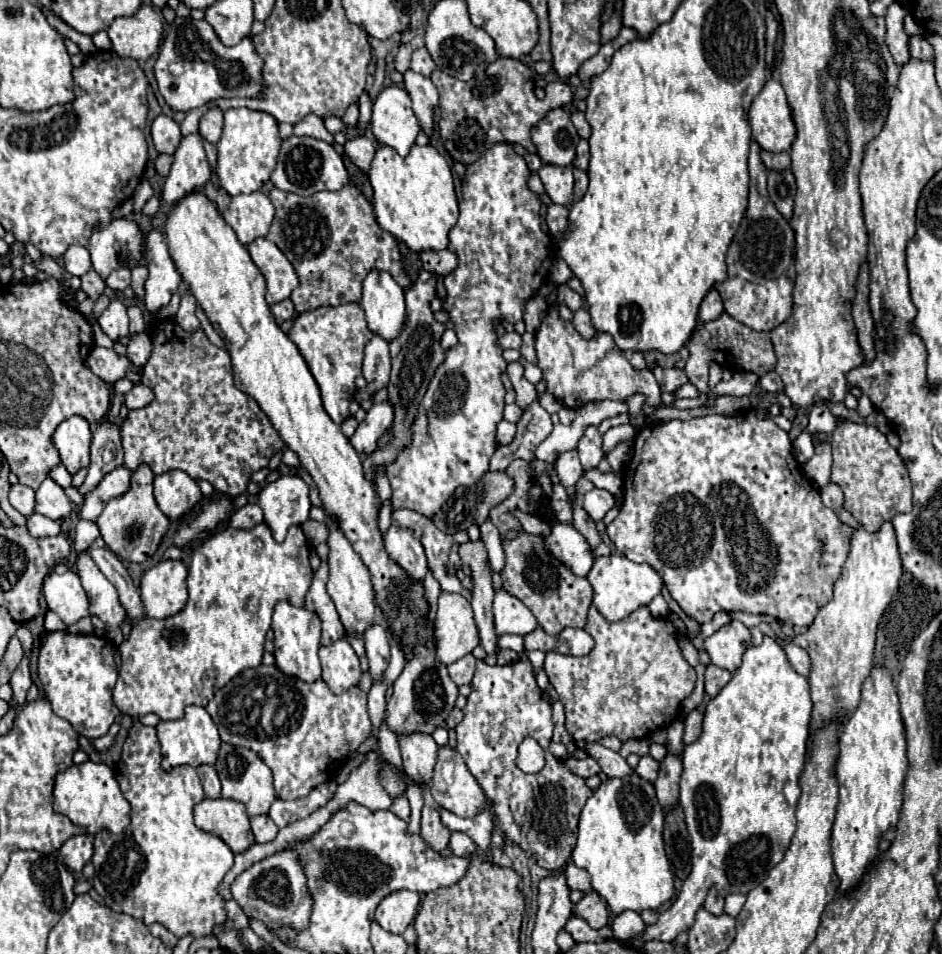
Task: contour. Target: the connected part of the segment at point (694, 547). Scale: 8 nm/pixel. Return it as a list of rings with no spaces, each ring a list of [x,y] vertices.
[[[749,410],[747,414],[739,416],[699,416],[689,422],[683,420],[669,420],[667,424],[645,426],[633,440],[633,458],[623,474],[623,504],[617,518],[607,526],[607,534],[613,540],[615,548],[633,562],[647,562],[655,570],[659,570],[661,578],[665,580],[667,590],[671,592],[673,600],[699,624],[711,622],[717,612],[749,612],[749,614],[767,614],[795,626],[811,626],[817,612],[831,602],[833,598],[833,584],[841,574],[841,568],[847,560],[853,528],[839,522],[837,514],[823,506],[819,490],[813,482],[805,476],[803,468],[791,454],[791,440],[787,432],[783,432],[773,420],[765,418],[759,420],[757,410]]]

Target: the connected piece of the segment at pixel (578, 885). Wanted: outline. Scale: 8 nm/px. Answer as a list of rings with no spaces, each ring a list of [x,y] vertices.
[[[569,862],[565,866],[565,874],[567,874],[567,886],[571,890],[581,890],[585,894],[589,894],[593,888],[591,888],[591,876],[587,874],[587,870],[583,868],[577,868],[573,862]]]

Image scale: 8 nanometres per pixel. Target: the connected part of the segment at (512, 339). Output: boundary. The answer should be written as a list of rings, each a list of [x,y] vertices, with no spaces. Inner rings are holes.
[[[509,332],[499,338],[499,344],[501,344],[501,348],[517,348],[519,350],[521,348],[521,334]]]

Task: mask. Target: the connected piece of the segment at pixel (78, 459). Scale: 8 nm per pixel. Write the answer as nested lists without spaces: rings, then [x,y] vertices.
[[[83,416],[67,418],[53,434],[53,444],[61,454],[61,464],[75,474],[81,468],[89,466],[89,444],[91,430],[89,422]]]

